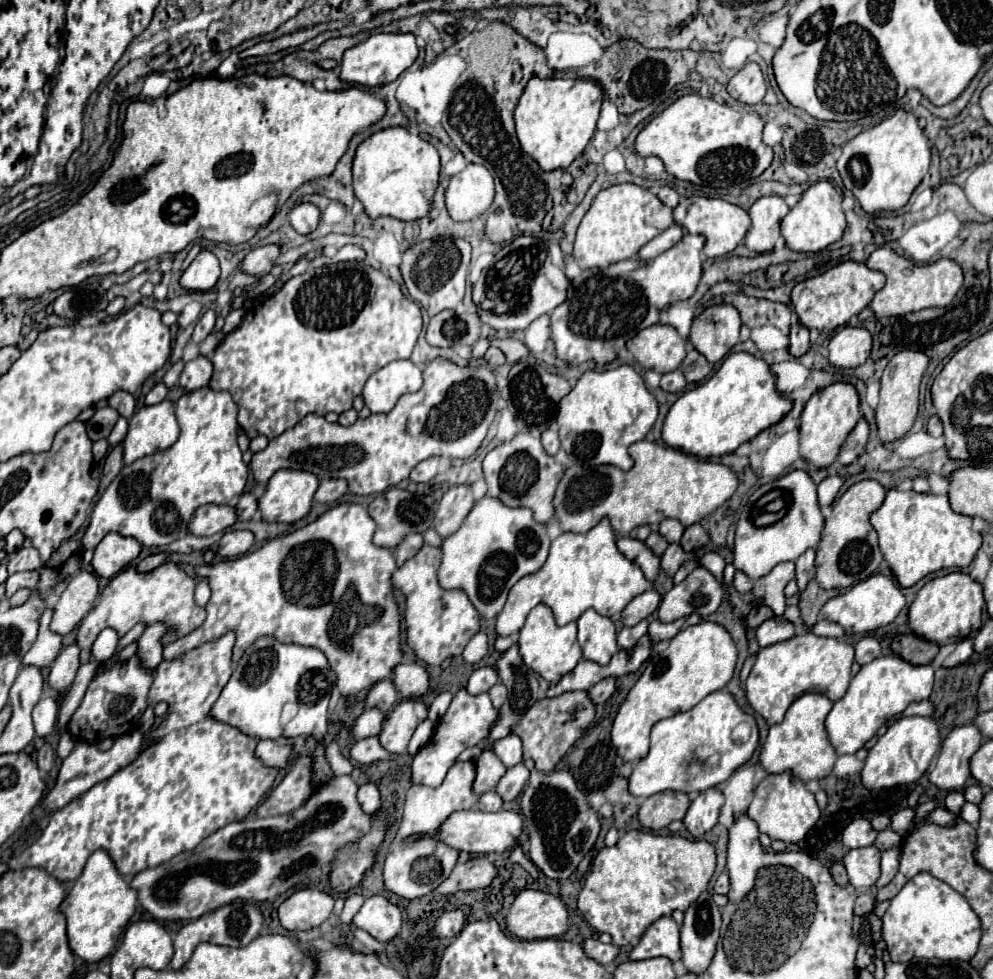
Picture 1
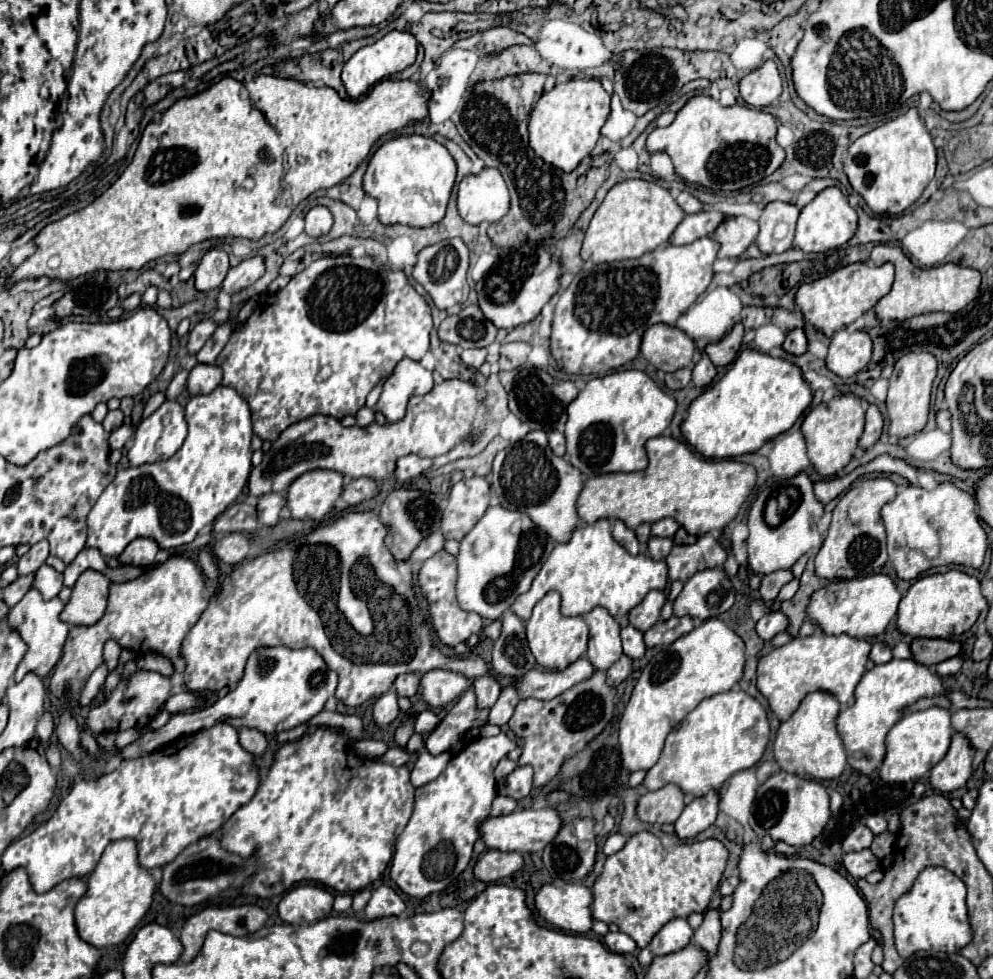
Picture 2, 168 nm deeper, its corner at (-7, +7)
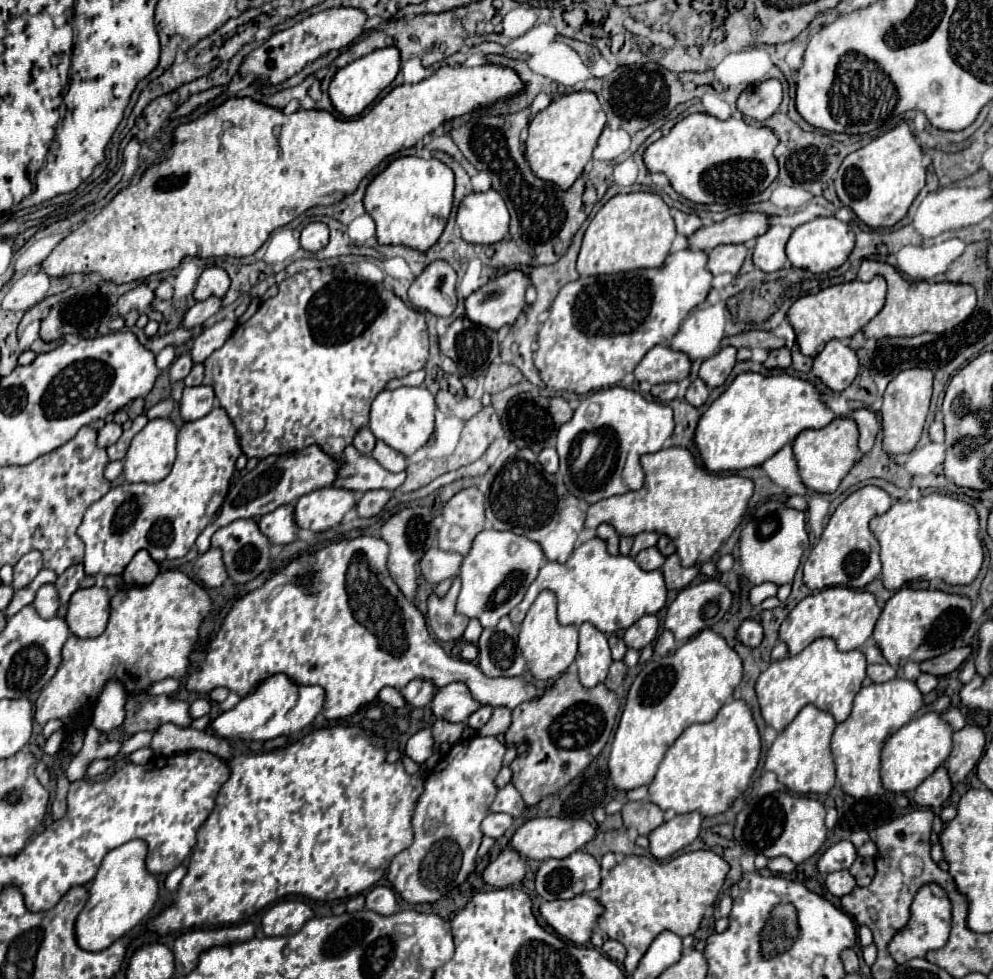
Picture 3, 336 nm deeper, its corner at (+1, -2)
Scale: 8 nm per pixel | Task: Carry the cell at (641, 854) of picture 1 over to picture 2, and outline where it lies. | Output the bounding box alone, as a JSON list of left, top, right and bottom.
[592,831,728,949]

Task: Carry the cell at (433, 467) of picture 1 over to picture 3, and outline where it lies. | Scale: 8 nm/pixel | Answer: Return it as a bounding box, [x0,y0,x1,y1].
[332,446,406,490]

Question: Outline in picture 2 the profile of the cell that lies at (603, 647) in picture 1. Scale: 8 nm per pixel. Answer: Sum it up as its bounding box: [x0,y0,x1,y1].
[584,607,622,671]

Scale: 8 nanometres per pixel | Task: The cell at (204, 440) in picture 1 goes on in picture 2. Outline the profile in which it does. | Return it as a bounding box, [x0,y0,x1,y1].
[86,385,252,557]

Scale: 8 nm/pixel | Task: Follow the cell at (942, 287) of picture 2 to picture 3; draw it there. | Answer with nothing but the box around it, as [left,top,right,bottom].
[858,260,976,340]

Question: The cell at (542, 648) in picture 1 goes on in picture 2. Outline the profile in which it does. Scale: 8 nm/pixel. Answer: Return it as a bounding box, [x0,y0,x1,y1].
[526,591,588,671]

